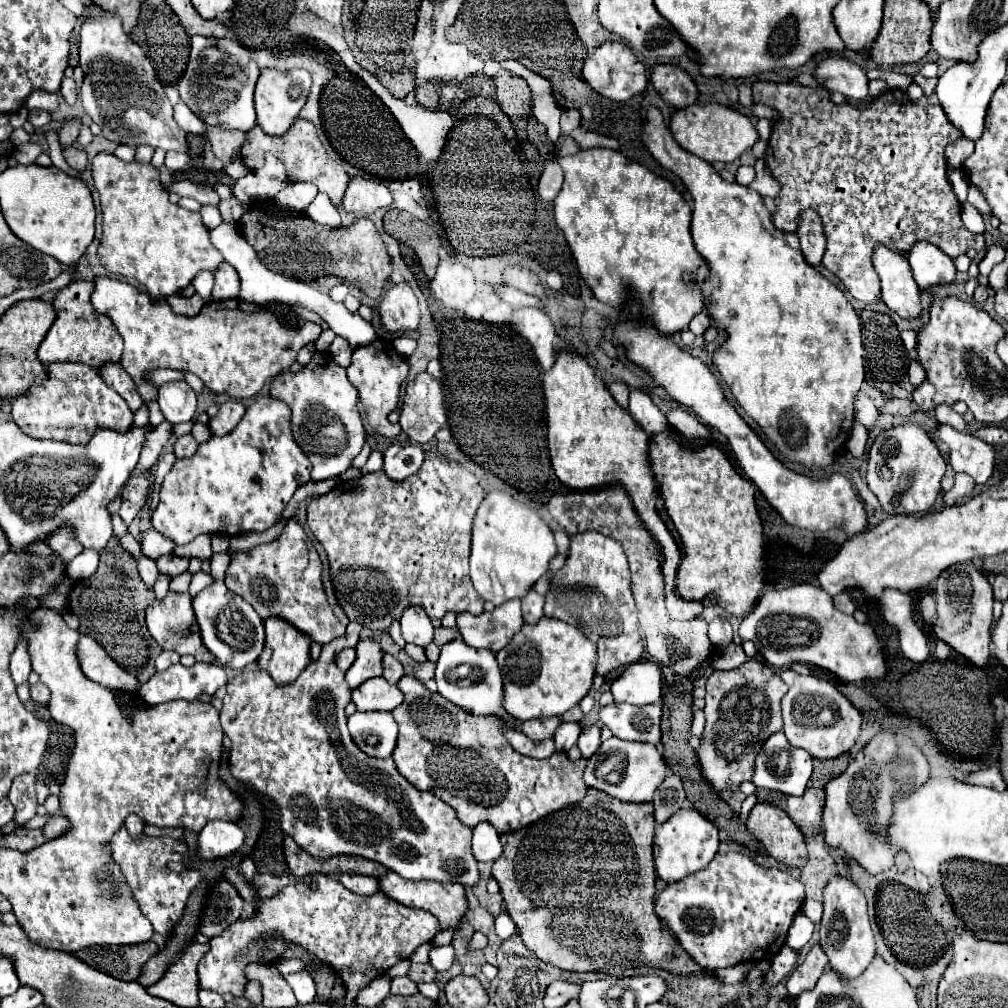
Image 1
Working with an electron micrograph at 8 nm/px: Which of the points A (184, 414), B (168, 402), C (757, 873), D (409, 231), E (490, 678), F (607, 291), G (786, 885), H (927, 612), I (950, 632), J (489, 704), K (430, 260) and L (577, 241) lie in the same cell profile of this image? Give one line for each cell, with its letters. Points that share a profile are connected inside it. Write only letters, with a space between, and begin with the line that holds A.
A B
C G
D K
E J
F L
H
I

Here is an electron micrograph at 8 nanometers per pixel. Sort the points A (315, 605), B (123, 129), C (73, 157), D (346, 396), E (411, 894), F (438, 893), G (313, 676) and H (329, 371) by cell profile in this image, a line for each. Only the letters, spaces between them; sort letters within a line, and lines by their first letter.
A
B
C
D H
E F
G

